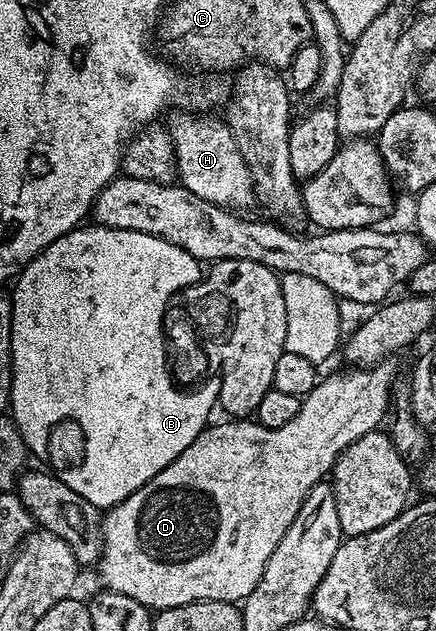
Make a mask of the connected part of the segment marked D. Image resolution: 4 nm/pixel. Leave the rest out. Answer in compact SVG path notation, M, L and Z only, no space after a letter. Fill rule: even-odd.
M387 359L379 364L369 365L368 368L356 367L349 370L350 373L337 371L332 376L317 380L314 391L310 391L310 395L302 398L298 415L294 415L294 419L290 419L286 427L267 429L256 424L252 419L224 419L221 425L209 424L200 432L198 439L194 439L194 443L190 443L190 447L186 447L186 451L182 451L182 455L174 459L174 463L162 467L162 471L158 471L158 475L154 475L150 483L138 487L134 495L130 495L122 503L118 503L113 509L103 514L104 554L100 556L98 562L100 577L104 580L103 588L112 589L122 595L130 595L130 599L138 599L138 603L142 603L150 611L173 609L195 601L243 602L244 598L250 595L250 591L258 587L258 579L262 579L262 571L266 571L266 563L270 563L270 555L274 555L274 547L282 543L282 535L286 535L290 523L294 523L294 515L298 515L306 495L310 495L312 488L321 484L331 474L338 455L342 455L342 451L350 447L350 443L362 439L362 435L375 433L381 428L380 420L388 409L388 400L392 397L392 384L396 381L396 369L391 365L392 363Z

